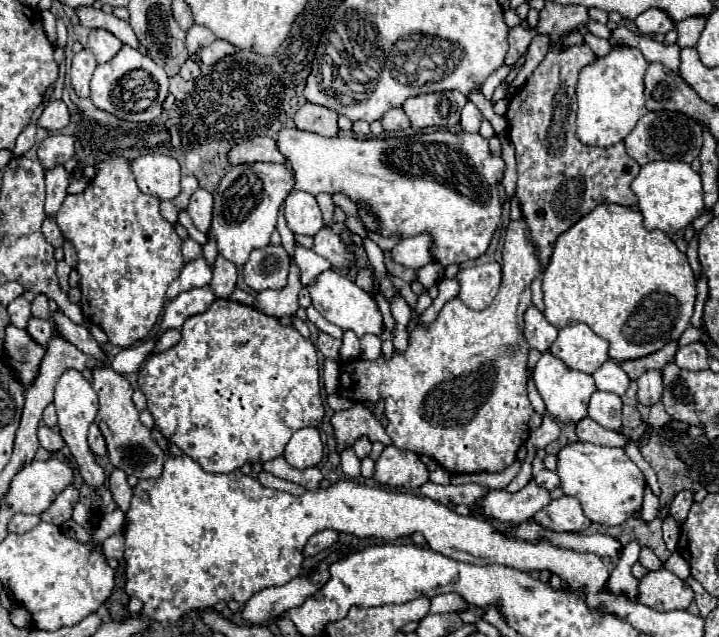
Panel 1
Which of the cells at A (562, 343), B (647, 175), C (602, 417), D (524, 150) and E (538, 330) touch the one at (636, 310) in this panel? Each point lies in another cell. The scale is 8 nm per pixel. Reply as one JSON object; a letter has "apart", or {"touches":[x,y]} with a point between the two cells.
{"A":{"touches":[593,332]},"B":{"touches":[652,230]},"C":"apart","D":{"touches":[577,222]},"E":{"touches":[549,321]}}

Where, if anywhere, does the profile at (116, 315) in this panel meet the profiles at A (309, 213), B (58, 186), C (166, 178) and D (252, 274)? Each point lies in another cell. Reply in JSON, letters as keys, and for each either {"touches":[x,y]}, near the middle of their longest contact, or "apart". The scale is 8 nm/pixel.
{"A":"apart","B":{"touches":[61,205]},"C":{"touches":[138,186]},"D":"apart"}

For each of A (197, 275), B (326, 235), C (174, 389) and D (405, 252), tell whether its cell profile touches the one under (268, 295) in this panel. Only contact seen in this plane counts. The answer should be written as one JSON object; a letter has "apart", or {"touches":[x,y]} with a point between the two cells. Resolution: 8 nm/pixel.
{"A":"apart","B":"apart","C":{"touches":[264,312]},"D":"apart"}

